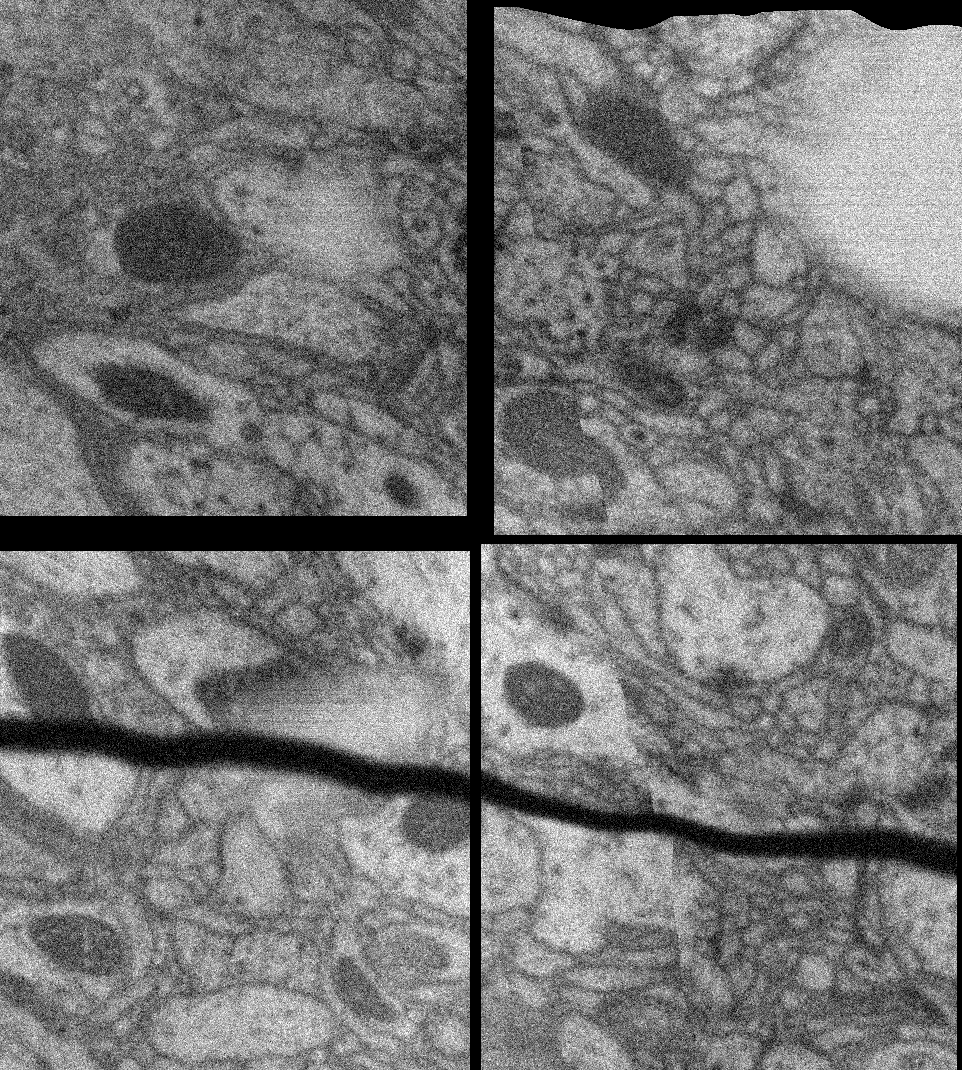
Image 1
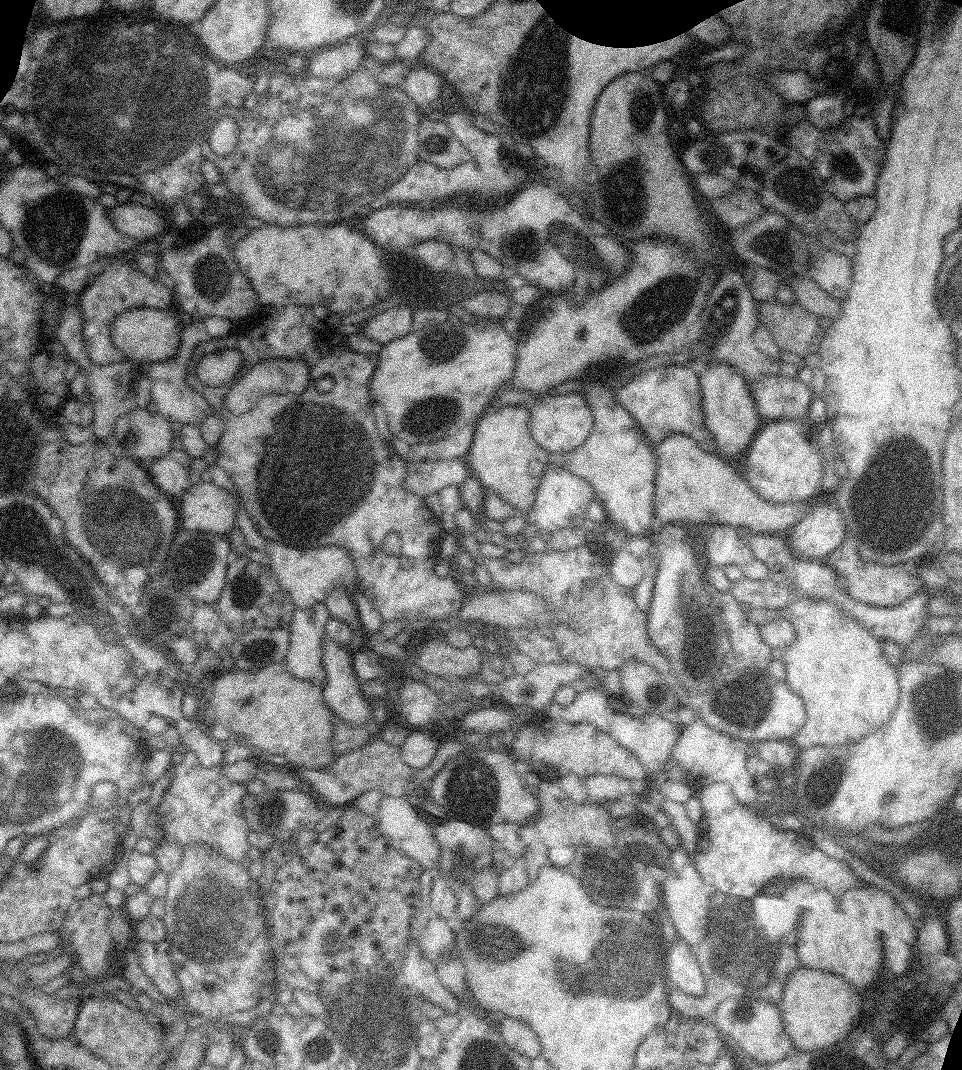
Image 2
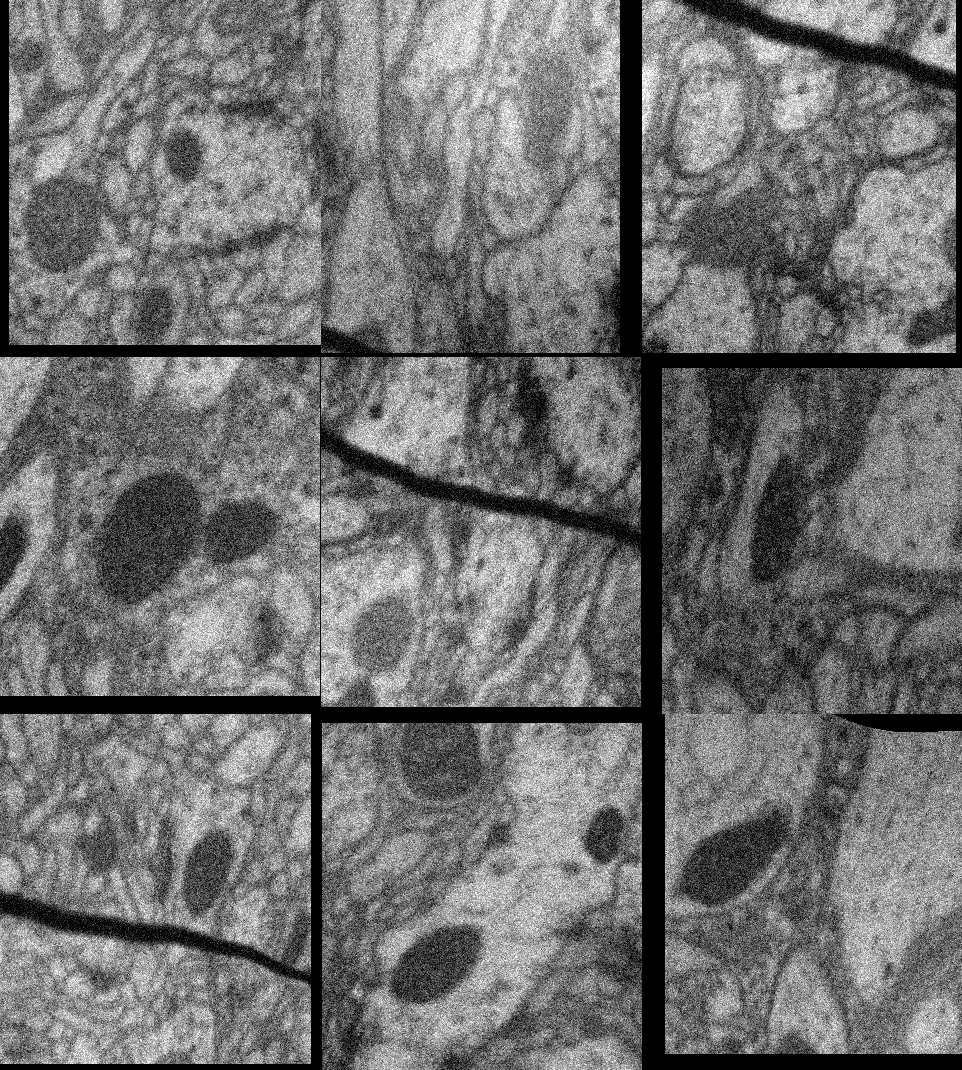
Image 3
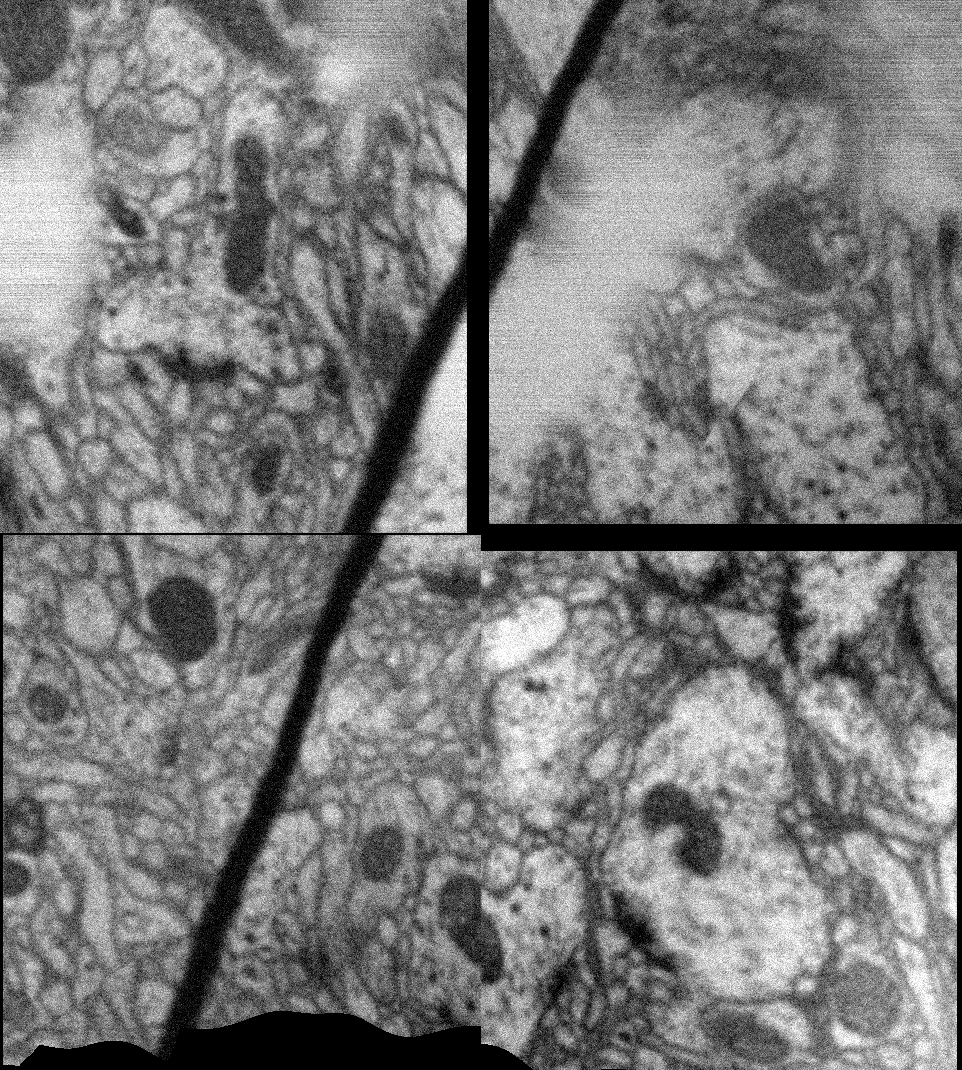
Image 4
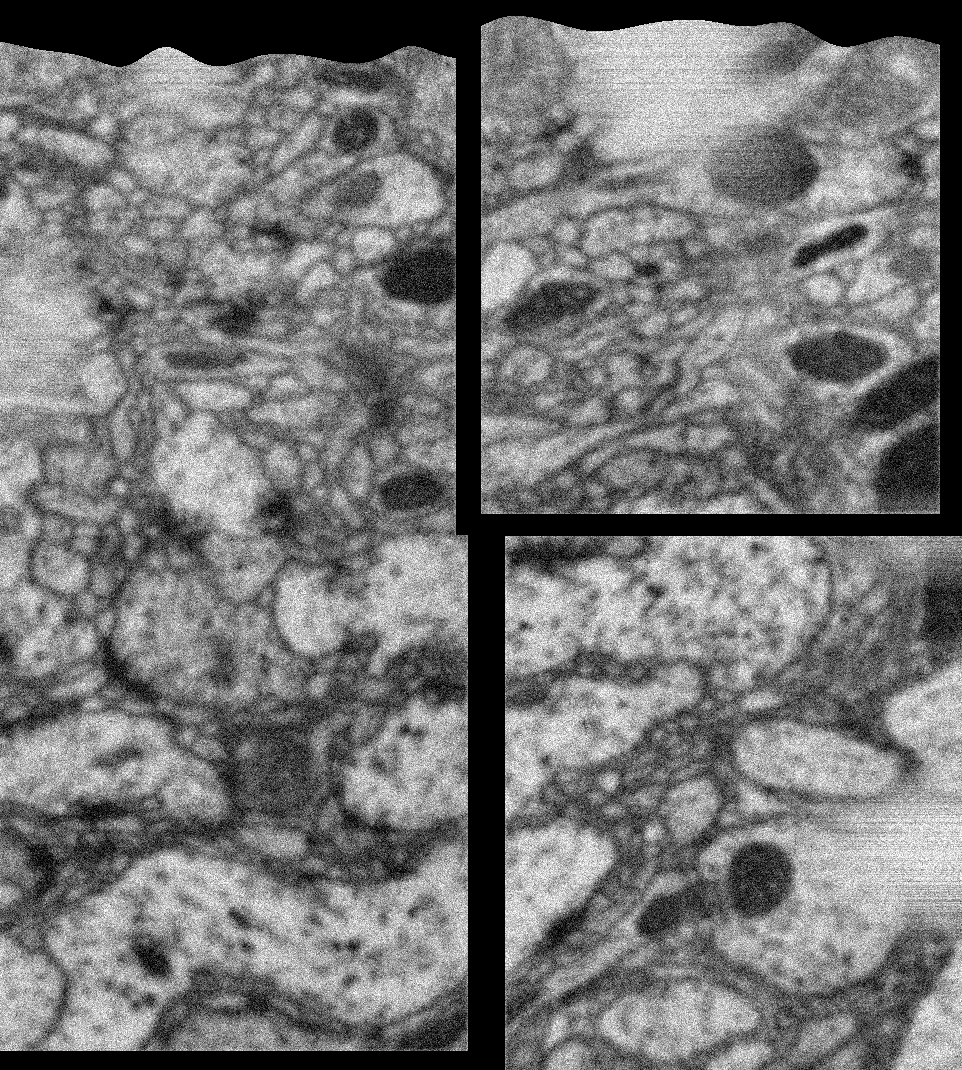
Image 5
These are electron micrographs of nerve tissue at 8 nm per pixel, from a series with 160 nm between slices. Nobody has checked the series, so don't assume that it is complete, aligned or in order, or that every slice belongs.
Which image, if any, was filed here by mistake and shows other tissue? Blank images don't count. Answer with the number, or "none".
2

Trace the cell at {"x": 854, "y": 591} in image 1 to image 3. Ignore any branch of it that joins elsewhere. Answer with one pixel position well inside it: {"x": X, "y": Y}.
{"x": 4, "y": 876}

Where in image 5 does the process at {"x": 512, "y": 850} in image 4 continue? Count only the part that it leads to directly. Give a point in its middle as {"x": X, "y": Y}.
{"x": 62, "y": 571}

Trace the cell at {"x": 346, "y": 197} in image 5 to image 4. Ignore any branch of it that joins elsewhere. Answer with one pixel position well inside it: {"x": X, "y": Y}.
{"x": 89, "y": 619}

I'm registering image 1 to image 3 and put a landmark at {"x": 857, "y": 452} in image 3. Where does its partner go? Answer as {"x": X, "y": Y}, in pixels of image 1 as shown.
{"x": 42, "y": 832}

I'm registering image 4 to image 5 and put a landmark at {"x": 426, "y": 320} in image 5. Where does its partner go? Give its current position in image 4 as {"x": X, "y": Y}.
{"x": 224, "y": 601}

